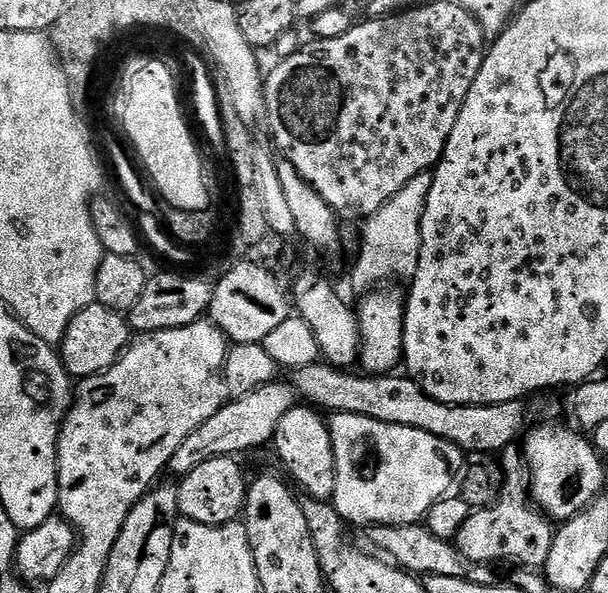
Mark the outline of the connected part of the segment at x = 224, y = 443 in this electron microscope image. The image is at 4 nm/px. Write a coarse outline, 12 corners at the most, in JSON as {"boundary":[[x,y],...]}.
{"boundary":[[271,382],[225,401],[178,444],[168,470],[241,456],[275,439],[298,405]]}

